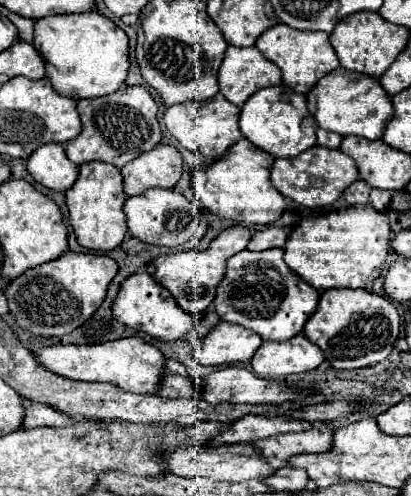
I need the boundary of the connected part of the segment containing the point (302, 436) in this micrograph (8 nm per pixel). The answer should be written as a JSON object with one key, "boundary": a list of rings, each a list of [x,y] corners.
{"boundary":[[[315,423],[305,433],[273,435],[257,441],[259,451],[269,459],[269,465],[281,469],[293,455],[301,453],[323,453],[333,449],[333,431],[325,423]]]}

